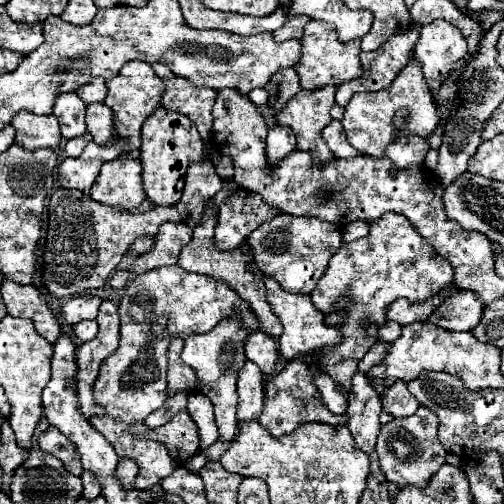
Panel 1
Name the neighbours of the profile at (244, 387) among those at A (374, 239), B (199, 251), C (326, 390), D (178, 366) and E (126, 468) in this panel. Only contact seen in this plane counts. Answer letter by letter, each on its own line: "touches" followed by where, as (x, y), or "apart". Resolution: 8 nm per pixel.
A: touches (263, 399)
B: apart
C: apart
D: apart
E: apart

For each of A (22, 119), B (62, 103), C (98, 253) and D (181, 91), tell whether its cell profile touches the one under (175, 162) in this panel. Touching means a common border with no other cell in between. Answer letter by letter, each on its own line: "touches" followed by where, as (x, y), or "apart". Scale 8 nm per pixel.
A: apart
B: apart
C: touches (165, 205)
D: touches (189, 118)

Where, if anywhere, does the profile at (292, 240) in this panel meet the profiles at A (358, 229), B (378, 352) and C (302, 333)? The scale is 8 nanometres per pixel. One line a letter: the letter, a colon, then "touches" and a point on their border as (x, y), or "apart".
A: touches (341, 235)
B: apart
C: touches (268, 274)

